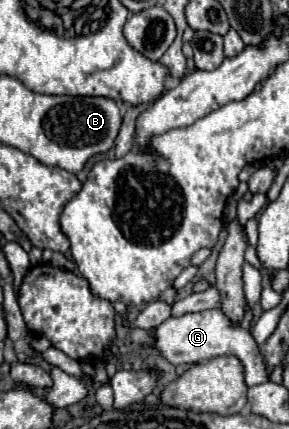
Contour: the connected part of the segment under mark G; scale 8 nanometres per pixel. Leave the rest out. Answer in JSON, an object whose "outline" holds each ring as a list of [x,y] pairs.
{"outline":[[[222,308],[196,312],[196,314],[184,314],[178,318],[170,316],[166,322],[162,322],[154,330],[154,334],[156,334],[156,348],[174,366],[196,364],[196,362],[210,360],[216,356],[238,356],[244,364],[244,376],[246,376],[248,386],[262,384],[268,380],[268,374],[264,370],[264,362],[260,360],[260,354],[258,354],[258,344],[254,342],[252,334],[248,330],[244,330],[240,324],[232,322],[224,314]]]}

